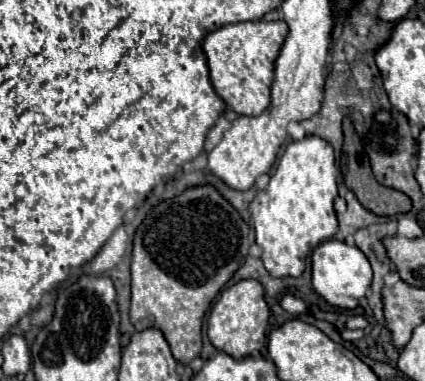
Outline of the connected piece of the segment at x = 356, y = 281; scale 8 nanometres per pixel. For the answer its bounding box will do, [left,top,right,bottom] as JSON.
[313,239,371,309]

